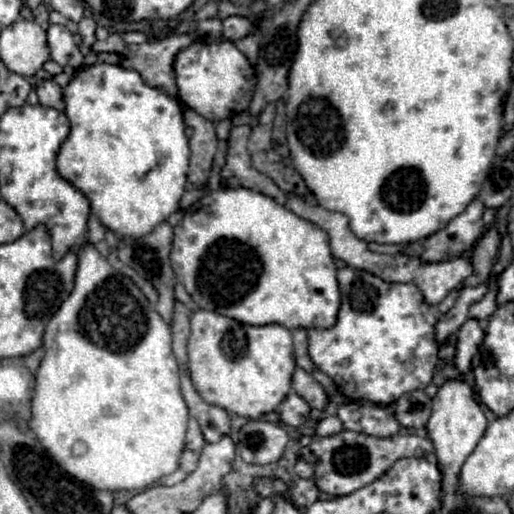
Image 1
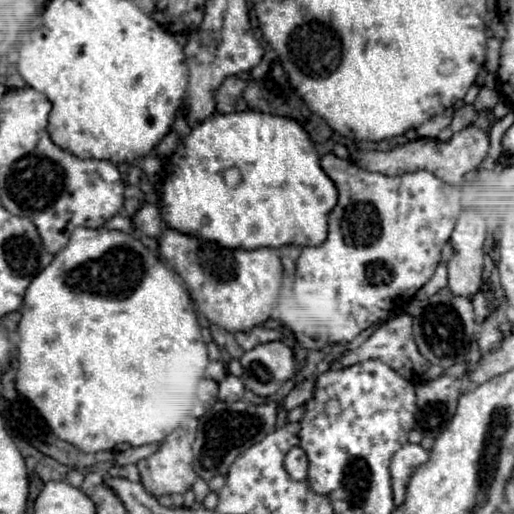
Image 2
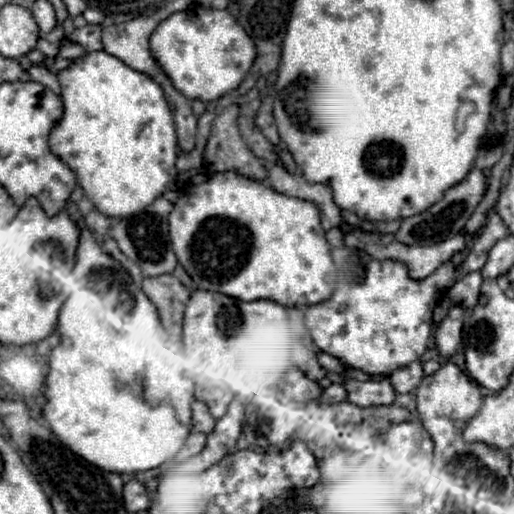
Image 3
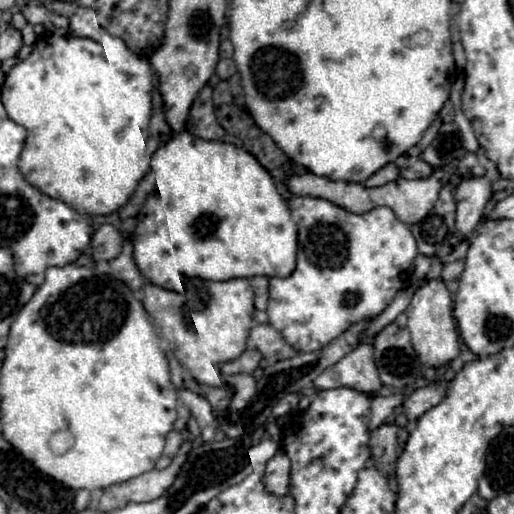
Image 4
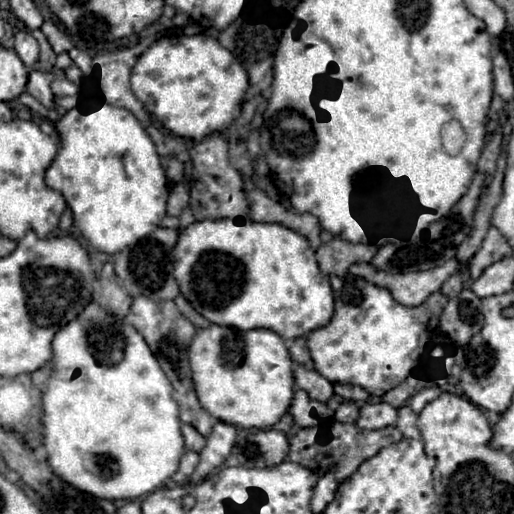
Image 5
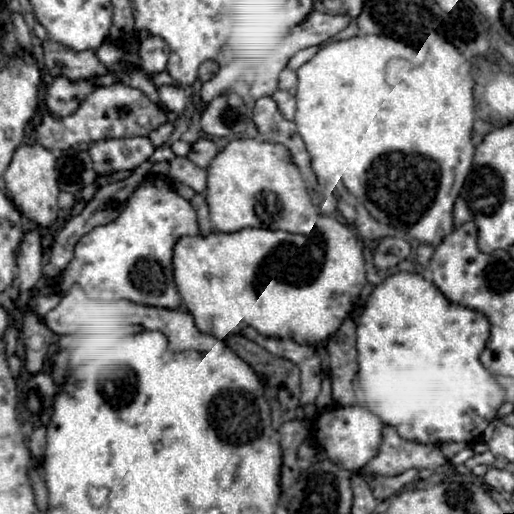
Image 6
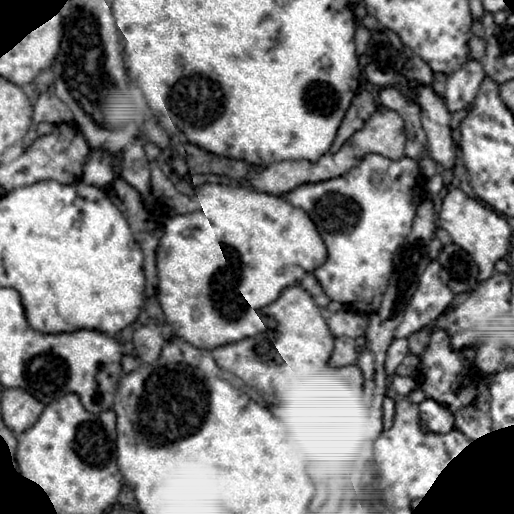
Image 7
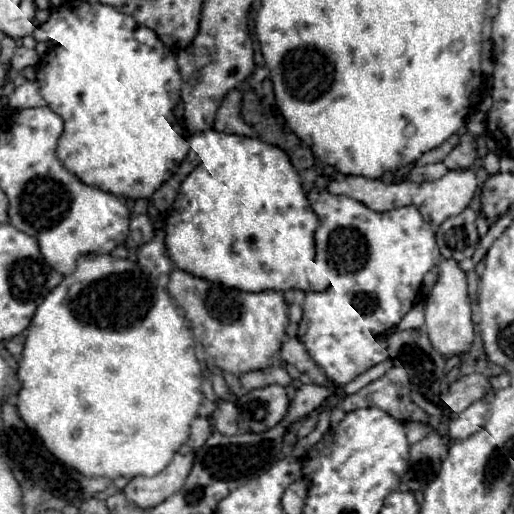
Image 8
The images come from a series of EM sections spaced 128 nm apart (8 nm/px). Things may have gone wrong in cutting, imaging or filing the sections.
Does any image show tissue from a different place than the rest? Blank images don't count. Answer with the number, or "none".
none

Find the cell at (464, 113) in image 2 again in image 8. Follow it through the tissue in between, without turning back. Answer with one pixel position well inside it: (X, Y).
(463, 157)

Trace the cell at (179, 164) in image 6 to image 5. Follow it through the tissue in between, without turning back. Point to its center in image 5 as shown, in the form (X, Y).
(320, 389)

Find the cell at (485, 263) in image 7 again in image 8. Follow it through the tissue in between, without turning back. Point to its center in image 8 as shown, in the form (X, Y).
(449, 323)

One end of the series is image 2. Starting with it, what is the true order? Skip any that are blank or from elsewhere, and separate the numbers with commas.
2, 8, 4, 7, 6, 1, 3, 5

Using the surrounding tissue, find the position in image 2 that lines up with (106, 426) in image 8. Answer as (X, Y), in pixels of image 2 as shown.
(112, 398)

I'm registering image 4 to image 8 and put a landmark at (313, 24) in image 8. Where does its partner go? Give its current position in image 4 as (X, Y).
(282, 21)

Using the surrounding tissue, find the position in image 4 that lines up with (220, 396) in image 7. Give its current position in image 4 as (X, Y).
(136, 332)

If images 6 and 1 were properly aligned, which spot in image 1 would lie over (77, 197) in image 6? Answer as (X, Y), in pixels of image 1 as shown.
(417, 382)

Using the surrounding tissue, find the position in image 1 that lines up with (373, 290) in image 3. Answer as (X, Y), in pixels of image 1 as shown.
(381, 321)

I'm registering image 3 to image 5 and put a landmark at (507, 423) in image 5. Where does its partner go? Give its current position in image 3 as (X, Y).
(505, 410)

